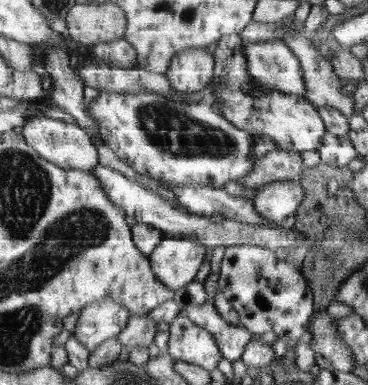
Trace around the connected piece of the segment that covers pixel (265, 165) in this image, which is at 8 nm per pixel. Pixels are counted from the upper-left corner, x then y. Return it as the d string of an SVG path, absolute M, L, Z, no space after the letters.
M271 150L259 159L253 173L247 175L244 179L239 179L238 182L257 190L272 182L298 180L305 171L304 167L300 152Z

